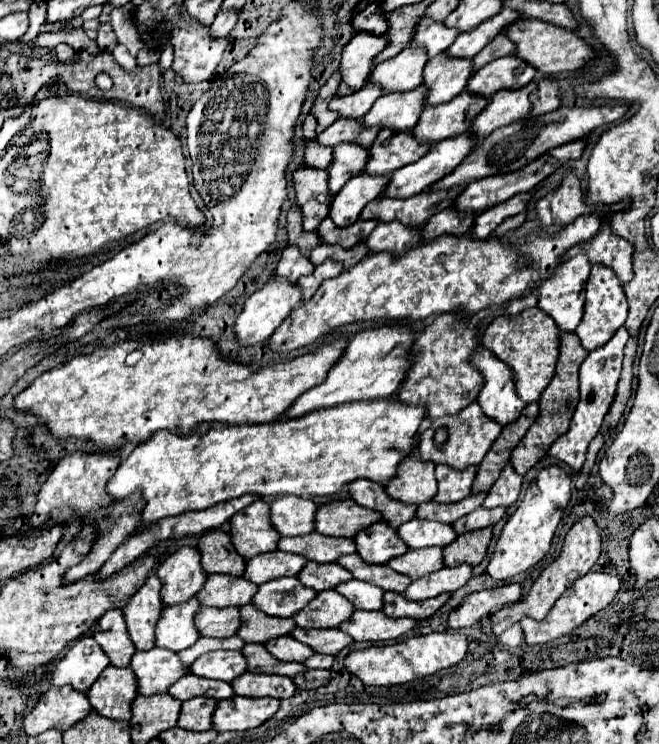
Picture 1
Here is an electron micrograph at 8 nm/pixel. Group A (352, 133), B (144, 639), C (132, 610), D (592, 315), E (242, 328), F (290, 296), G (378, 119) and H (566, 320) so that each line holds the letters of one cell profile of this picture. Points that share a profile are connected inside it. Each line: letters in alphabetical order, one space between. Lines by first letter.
A
B C
D
E F
G
H

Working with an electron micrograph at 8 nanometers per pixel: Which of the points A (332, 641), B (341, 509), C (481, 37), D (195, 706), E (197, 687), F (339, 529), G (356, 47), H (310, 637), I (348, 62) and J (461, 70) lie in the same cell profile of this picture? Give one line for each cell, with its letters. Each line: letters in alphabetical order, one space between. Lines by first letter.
A H
B F
C
D
E
G I
J

